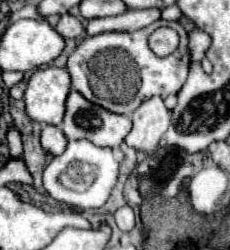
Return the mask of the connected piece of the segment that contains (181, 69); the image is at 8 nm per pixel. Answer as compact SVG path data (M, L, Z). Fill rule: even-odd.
M164 19L134 33L112 31L86 37L68 57L68 73L72 77L72 89L76 89L90 103L120 115L132 115L140 107L140 103L144 99L150 99L152 95L160 95L162 99L166 99L168 95L178 93L188 77L188 67L190 67L188 33L178 21L164 21ZM158 27L172 27L180 35L178 49L164 59L156 57L148 47L148 35Z

